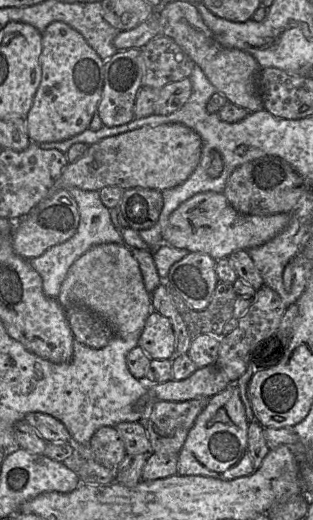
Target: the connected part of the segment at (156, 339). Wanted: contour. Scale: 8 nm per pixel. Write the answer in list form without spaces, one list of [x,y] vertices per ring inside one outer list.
[[[152,312],[140,334],[138,346],[151,360],[172,360],[176,355],[176,336],[169,319]]]

